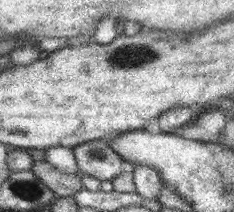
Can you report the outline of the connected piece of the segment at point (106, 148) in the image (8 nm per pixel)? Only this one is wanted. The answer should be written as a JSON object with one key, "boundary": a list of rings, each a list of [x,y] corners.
{"boundary":[[[107,139],[92,140],[71,148],[79,173],[99,181],[110,181],[127,168],[108,142]]]}

